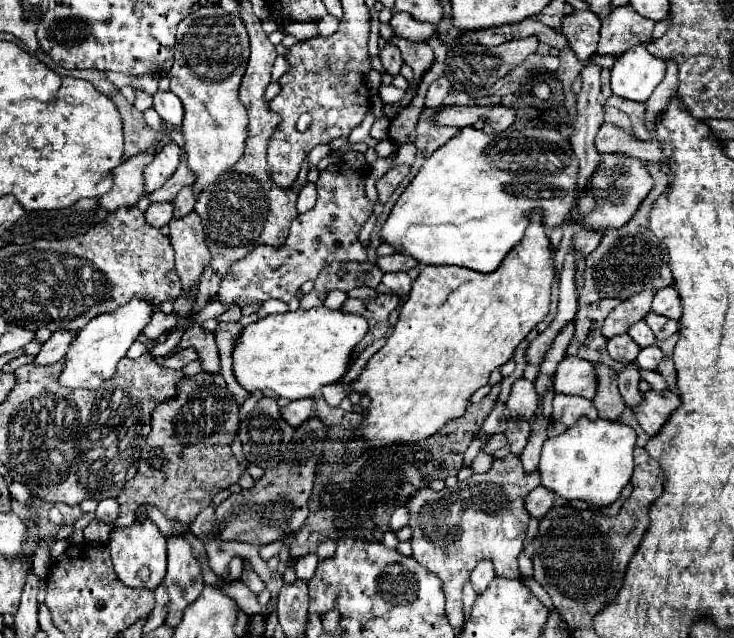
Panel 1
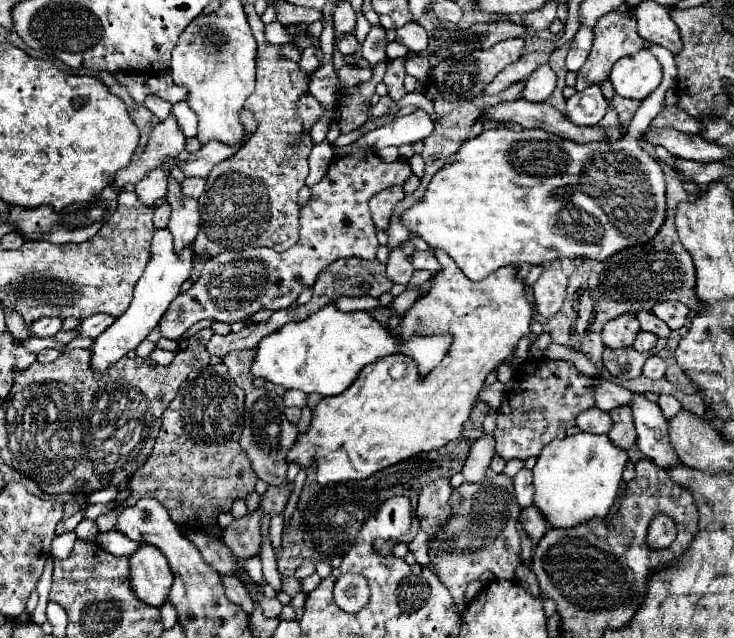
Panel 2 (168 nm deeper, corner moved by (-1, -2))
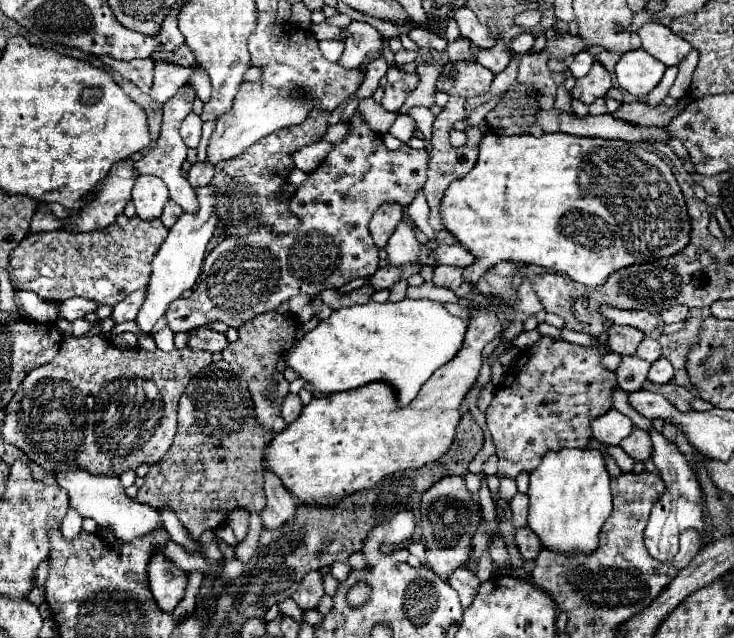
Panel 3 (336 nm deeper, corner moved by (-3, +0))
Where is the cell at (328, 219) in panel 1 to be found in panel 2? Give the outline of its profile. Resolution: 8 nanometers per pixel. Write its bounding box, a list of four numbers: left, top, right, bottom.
[160,150,412,340]

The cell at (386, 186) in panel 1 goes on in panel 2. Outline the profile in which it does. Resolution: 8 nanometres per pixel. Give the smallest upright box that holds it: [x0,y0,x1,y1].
[370,186,404,230]

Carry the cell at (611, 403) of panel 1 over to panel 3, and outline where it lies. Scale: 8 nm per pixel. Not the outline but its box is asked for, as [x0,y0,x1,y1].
[620,426,652,462]

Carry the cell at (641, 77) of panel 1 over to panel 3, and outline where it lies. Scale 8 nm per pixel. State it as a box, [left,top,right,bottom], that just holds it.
[616,48,666,98]

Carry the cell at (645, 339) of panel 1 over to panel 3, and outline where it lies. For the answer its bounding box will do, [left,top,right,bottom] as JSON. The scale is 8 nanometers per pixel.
[636,336,662,362]

